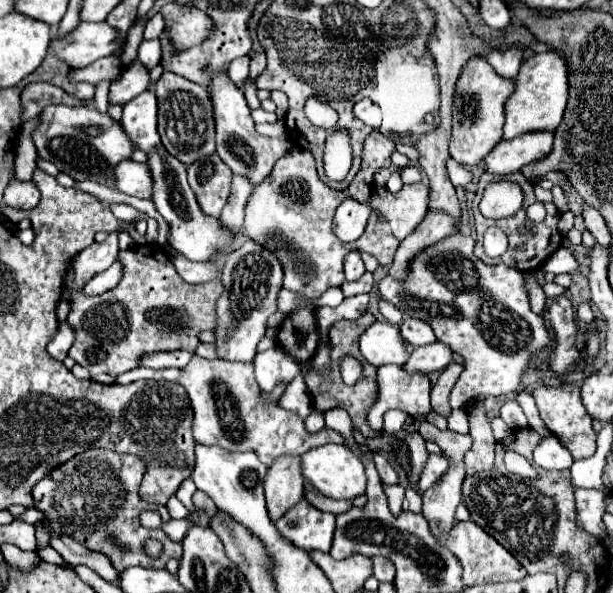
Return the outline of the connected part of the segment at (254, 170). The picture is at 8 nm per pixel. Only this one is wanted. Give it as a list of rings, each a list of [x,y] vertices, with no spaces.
[[[217,71],[211,75],[211,83],[207,85],[209,97],[213,99],[213,111],[215,111],[215,131],[217,131],[217,155],[223,159],[223,163],[239,175],[249,177],[251,183],[261,183],[273,169],[273,163],[285,155],[285,151],[291,147],[289,137],[263,137],[255,131],[251,109],[247,107],[243,89],[239,89],[231,77],[223,71]]]

